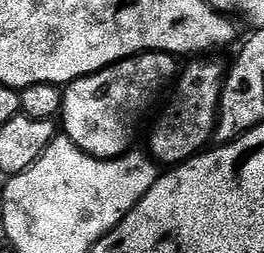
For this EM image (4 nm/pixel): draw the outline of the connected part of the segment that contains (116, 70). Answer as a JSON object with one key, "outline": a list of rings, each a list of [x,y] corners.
{"outline":[[[136,56],[134,58],[126,58],[124,62],[118,62],[105,70],[98,70],[95,74],[90,74],[84,78],[79,78],[75,82],[68,82],[63,92],[63,108],[61,111],[61,130],[66,138],[70,140],[77,148],[81,148],[86,154],[93,155],[94,158],[122,158],[124,154],[132,149],[131,137],[135,134],[135,121],[139,118],[139,109],[143,106],[143,101],[154,92],[158,86],[170,87],[177,78],[177,66],[175,70],[176,59],[171,56]]]}

